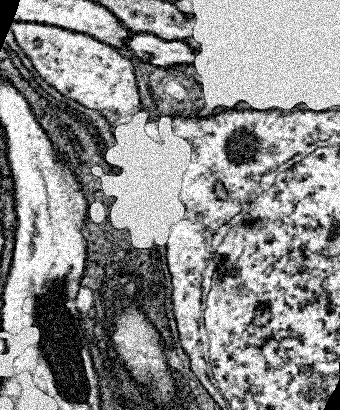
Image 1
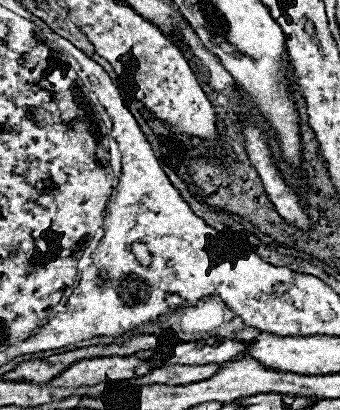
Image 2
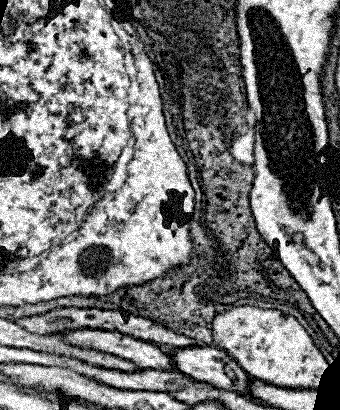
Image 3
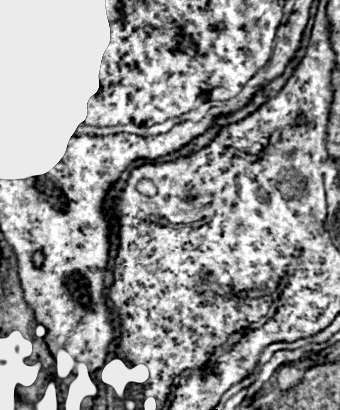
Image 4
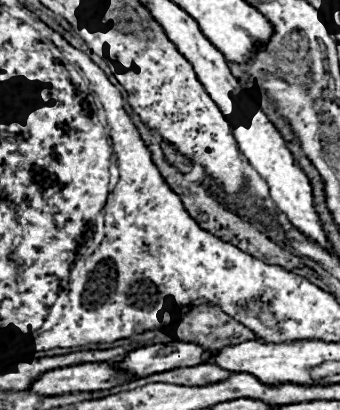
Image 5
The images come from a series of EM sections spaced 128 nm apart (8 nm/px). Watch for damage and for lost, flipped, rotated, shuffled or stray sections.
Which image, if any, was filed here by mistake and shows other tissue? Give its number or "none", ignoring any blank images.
none

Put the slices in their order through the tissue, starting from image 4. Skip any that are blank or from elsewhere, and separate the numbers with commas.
4, 5, 2, 1, 3

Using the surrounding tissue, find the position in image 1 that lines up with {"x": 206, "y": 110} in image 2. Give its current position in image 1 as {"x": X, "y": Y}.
{"x": 104, "y": 282}

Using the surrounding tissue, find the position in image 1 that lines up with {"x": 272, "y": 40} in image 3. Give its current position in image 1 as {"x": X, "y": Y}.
{"x": 62, "y": 366}

